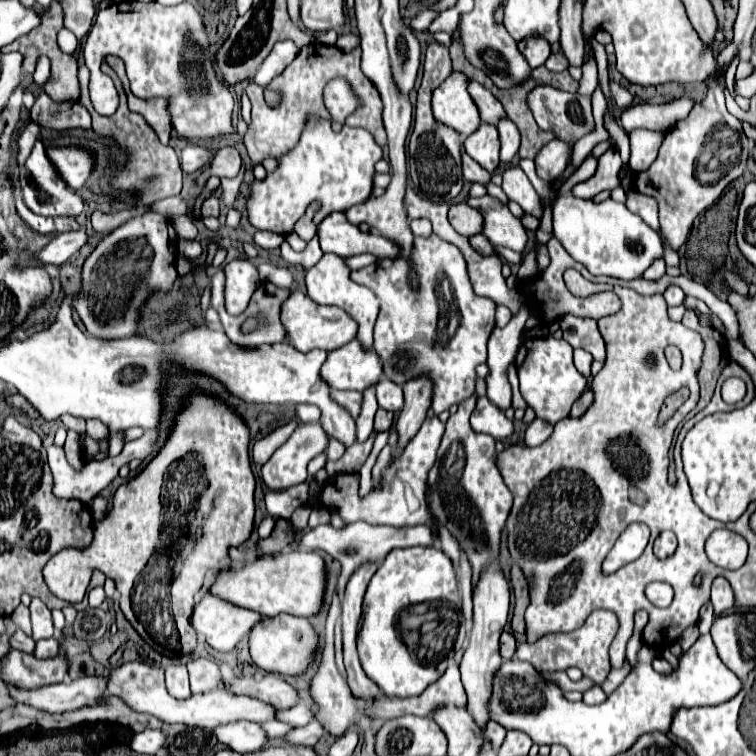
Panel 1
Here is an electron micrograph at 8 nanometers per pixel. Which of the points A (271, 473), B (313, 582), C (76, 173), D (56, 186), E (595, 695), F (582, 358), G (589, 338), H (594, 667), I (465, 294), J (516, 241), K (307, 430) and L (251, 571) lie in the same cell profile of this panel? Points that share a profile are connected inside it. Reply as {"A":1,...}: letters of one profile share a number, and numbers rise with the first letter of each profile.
{"A":1,"B":2,"C":3,"D":4,"E":5,"F":6,"G":7,"H":8,"I":9,"J":10,"K":1,"L":2}

